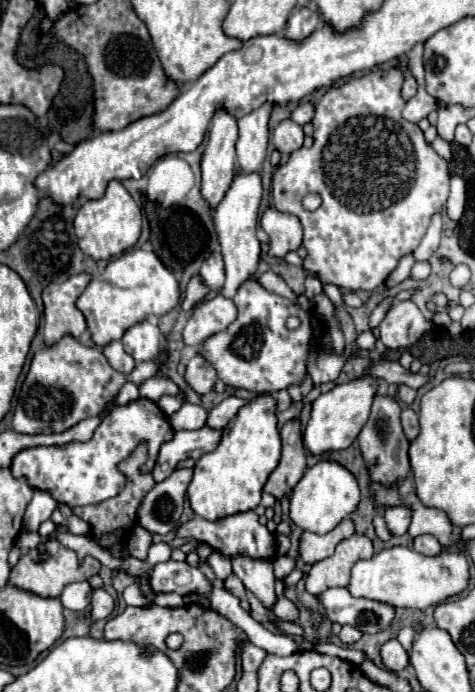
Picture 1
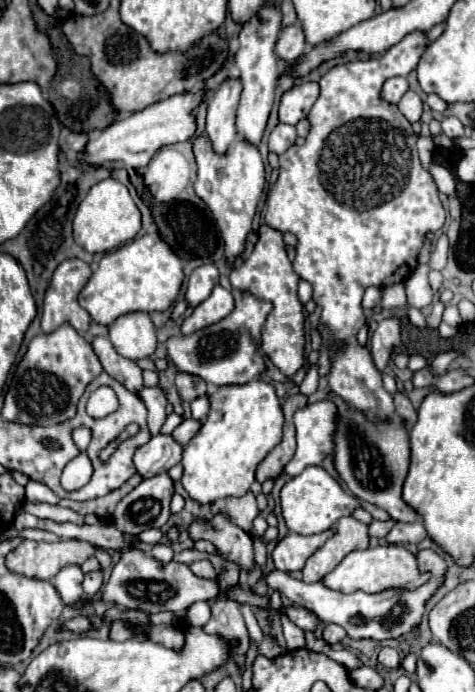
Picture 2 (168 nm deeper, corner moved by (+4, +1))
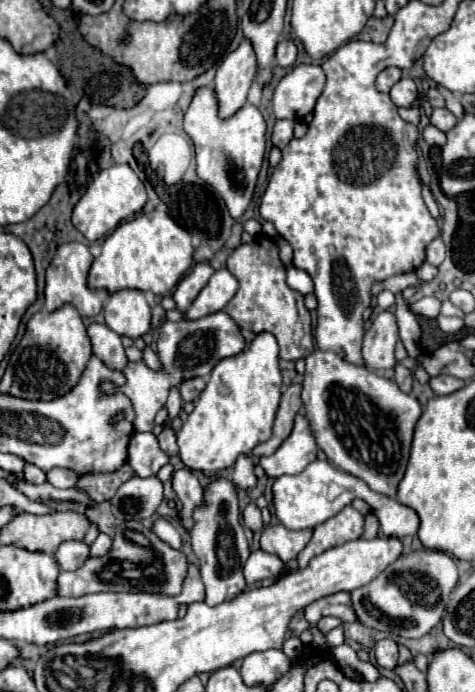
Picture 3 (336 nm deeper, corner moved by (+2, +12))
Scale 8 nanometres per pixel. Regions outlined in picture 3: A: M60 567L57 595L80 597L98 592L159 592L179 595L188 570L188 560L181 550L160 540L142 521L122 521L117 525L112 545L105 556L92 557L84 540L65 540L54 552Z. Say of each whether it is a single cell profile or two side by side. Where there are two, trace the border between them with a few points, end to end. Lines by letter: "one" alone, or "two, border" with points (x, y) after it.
A: two, border (90, 555), (75, 569), (60, 570)

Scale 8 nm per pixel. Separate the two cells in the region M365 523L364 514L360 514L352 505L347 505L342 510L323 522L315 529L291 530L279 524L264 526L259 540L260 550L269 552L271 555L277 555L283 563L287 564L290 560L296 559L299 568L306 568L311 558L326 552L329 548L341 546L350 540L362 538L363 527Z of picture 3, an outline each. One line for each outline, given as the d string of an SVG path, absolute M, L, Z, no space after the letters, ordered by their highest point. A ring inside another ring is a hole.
M352 505L344 506L335 516L313 529L311 540L297 556L298 567L306 568L311 558L329 548L362 538L364 523L364 514L360 514Z
M279 524L264 526L259 540L260 550L277 555L283 563L297 559L311 540L313 529L291 530Z

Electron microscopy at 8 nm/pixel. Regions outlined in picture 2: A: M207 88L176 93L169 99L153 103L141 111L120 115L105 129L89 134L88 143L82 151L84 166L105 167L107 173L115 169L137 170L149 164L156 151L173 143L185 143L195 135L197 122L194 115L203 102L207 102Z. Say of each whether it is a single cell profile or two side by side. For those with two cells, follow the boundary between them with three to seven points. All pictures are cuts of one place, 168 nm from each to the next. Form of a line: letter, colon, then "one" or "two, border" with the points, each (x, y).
A: one

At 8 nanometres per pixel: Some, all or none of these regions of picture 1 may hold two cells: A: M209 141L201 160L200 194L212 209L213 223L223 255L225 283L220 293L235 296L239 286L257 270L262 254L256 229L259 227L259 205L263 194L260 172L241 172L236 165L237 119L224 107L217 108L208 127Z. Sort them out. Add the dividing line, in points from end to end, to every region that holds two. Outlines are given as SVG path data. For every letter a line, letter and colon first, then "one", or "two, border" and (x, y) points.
A: two, border (238, 169), (222, 198), (211, 208)

